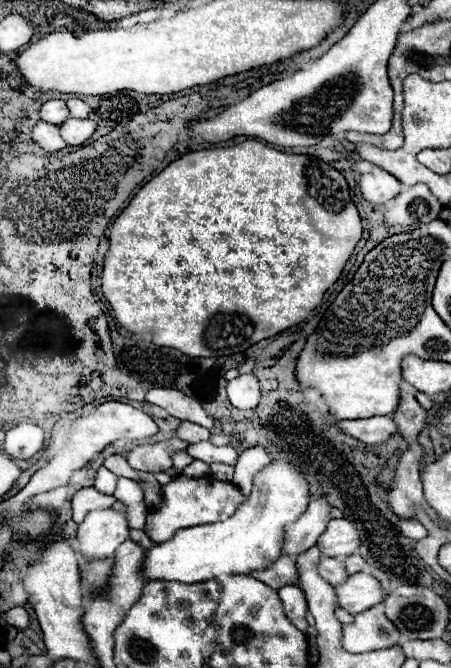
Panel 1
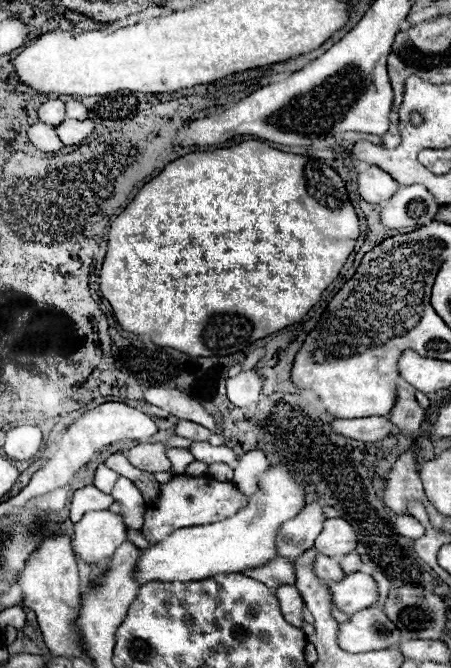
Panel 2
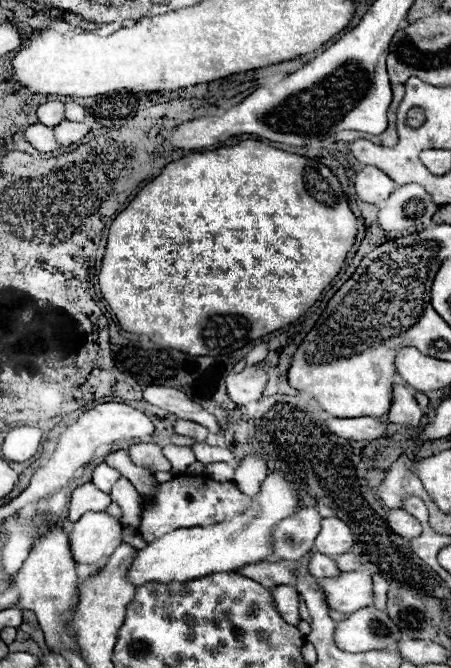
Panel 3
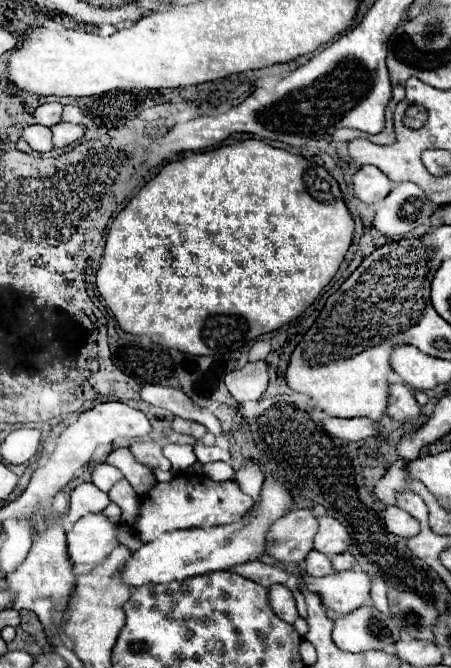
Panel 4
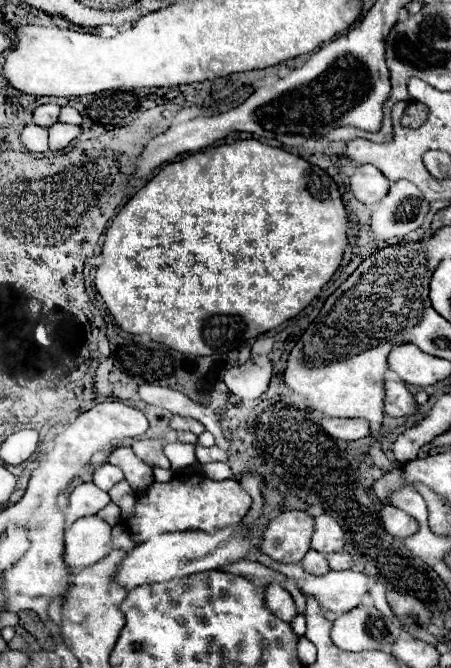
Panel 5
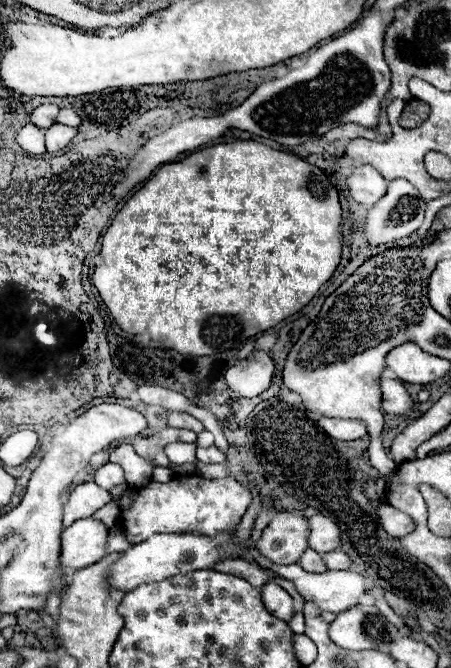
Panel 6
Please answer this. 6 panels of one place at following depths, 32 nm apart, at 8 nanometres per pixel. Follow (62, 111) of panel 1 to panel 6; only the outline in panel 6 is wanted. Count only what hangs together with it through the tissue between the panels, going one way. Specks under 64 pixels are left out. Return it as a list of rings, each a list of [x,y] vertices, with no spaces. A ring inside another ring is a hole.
[[[44,104],[40,108],[36,108],[32,112],[32,124],[40,126],[40,128],[50,128],[52,124],[56,124],[56,116],[58,116],[60,108],[56,104]]]

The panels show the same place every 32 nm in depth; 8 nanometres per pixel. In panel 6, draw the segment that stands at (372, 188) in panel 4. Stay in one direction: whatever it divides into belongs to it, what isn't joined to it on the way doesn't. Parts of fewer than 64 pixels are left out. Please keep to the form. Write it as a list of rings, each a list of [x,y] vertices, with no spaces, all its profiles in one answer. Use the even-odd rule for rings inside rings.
[[[358,166],[348,178],[348,190],[352,198],[364,206],[376,204],[388,190],[388,180],[380,176],[380,172],[372,166]]]

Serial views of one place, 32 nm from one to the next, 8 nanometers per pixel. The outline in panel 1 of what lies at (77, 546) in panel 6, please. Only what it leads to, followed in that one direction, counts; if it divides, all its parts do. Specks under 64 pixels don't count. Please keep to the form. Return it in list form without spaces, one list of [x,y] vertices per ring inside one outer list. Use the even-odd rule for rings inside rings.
[[[102,508],[90,510],[84,522],[78,524],[80,552],[88,560],[108,558],[116,548],[130,538],[130,526],[124,512]]]

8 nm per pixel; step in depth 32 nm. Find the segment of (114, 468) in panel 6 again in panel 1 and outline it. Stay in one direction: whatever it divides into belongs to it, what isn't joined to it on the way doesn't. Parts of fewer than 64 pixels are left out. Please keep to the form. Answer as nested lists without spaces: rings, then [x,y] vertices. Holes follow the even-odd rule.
[[[102,466],[102,468],[98,470],[94,488],[96,488],[98,492],[102,492],[102,494],[112,494],[112,492],[114,492],[114,486],[116,486],[116,480],[118,480],[118,476],[112,474],[112,472],[108,472],[108,470]]]

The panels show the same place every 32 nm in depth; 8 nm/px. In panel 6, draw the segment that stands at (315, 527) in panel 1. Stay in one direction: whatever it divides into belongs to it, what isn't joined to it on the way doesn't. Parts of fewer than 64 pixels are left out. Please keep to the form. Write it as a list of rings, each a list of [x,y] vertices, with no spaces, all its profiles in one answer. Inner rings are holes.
[[[278,512],[270,524],[262,530],[262,540],[258,540],[256,548],[260,550],[262,556],[270,558],[276,564],[294,564],[300,560],[300,556],[308,548],[308,518],[302,516],[300,512]]]

